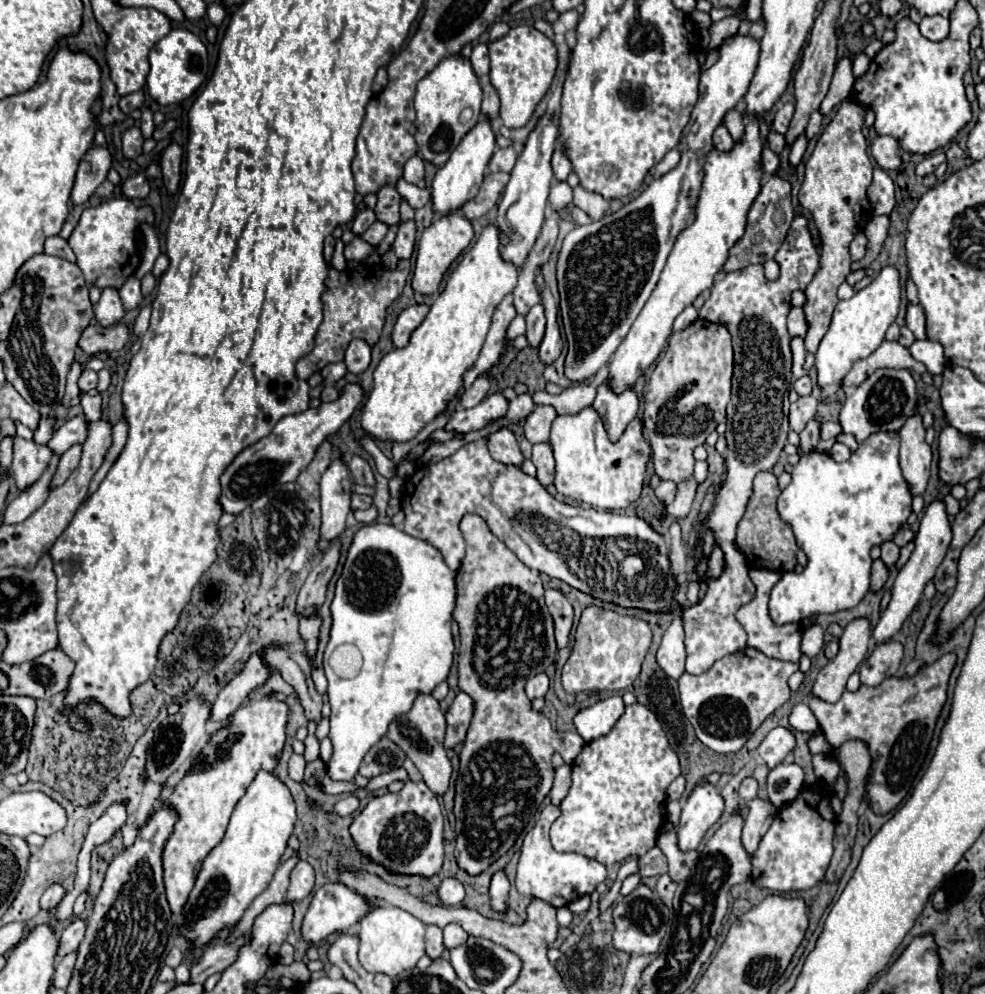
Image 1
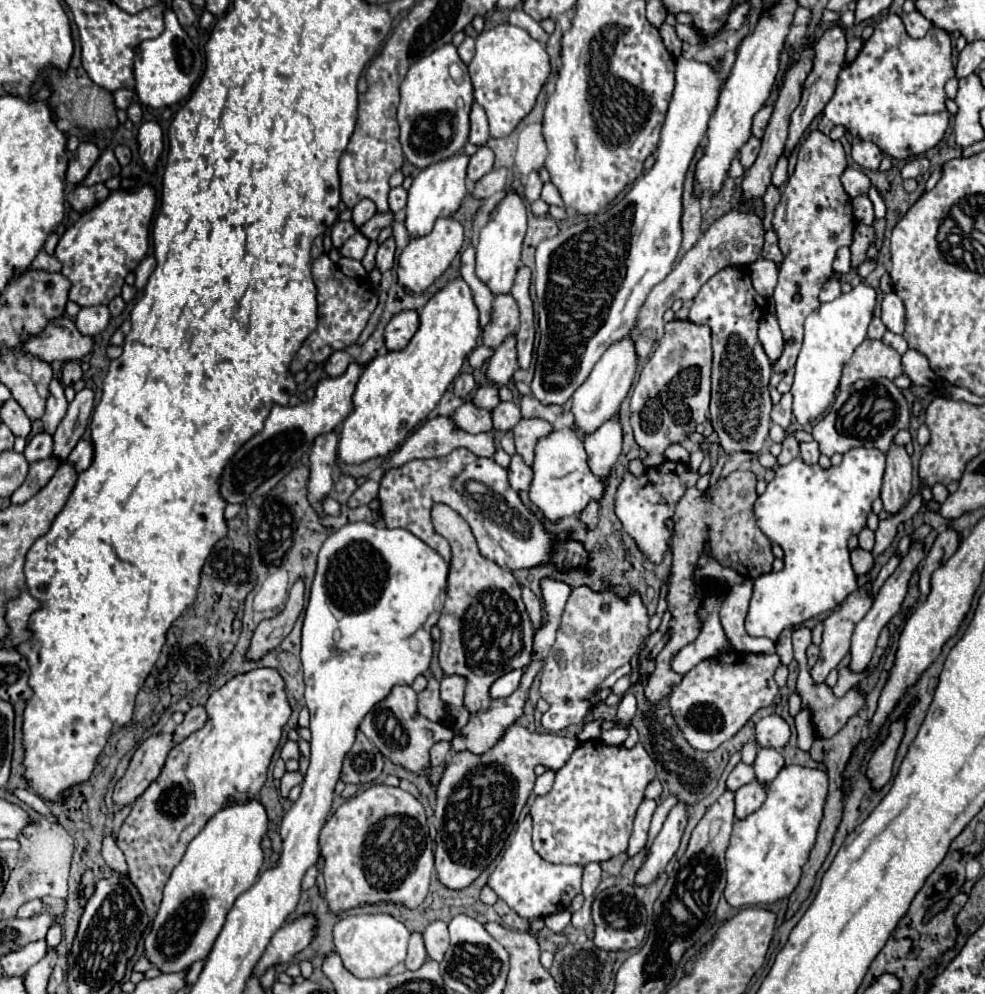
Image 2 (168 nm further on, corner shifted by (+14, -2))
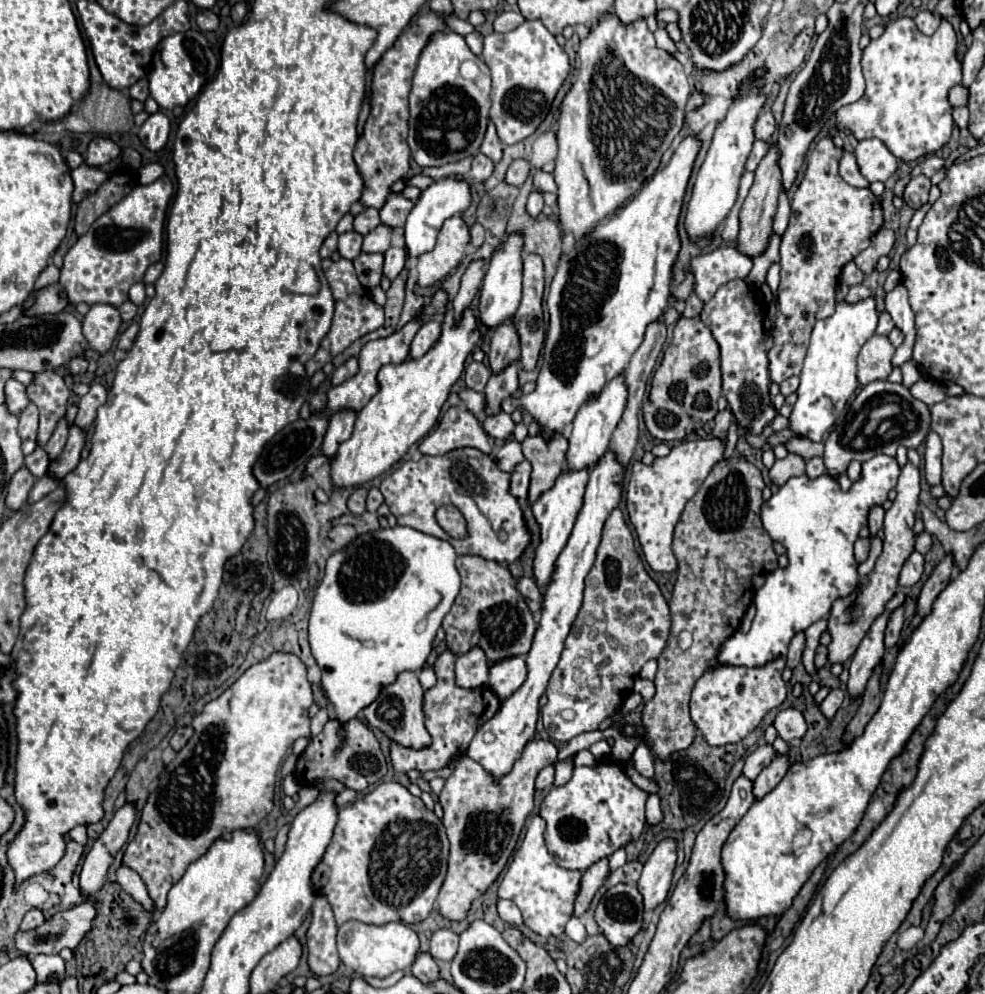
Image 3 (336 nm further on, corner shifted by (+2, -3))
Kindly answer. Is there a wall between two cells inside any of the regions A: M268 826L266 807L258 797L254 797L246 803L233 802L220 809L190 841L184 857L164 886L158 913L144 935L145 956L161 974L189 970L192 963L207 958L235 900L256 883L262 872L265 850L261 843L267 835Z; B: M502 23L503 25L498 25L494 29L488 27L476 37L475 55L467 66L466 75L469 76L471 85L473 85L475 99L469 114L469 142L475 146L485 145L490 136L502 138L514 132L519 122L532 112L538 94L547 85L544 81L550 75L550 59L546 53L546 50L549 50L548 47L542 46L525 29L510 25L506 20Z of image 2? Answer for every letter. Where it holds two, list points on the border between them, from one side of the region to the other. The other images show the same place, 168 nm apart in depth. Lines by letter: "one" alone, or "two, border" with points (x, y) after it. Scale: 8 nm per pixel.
A: one
B: two, border (476, 100), (485, 113), (490, 135)

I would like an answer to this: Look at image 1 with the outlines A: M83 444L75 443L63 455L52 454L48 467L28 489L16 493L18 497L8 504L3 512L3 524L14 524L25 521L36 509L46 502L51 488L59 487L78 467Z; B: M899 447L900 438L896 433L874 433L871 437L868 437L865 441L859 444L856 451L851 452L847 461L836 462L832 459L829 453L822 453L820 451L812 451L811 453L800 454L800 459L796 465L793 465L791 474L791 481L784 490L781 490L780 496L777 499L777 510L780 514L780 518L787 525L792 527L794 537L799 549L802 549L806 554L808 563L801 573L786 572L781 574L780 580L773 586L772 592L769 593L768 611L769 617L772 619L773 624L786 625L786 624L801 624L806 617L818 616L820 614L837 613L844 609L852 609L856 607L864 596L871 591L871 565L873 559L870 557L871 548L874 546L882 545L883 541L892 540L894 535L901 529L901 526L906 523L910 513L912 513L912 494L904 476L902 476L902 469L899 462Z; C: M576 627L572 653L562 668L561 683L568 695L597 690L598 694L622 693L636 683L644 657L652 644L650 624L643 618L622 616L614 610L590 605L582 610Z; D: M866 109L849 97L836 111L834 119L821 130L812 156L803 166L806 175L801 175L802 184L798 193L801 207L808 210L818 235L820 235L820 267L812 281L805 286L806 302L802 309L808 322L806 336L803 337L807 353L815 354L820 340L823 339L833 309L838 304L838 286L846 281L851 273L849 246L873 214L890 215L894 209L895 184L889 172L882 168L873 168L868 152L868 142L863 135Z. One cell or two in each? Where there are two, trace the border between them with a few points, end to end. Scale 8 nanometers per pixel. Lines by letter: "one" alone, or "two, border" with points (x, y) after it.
A: two, border (60, 456), (54, 476), (50, 482), (51, 487)
B: one
C: one
D: two, border (874, 169), (872, 171), (872, 180), (866, 190), (867, 199), (873, 213)

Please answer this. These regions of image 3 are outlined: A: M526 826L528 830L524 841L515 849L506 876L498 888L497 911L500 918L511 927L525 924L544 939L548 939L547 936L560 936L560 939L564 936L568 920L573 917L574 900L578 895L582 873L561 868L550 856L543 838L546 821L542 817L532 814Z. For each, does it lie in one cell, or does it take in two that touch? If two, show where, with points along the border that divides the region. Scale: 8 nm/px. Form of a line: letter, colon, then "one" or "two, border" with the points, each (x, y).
A: two, border (499, 899), (509, 899), (521, 913), (523, 923)

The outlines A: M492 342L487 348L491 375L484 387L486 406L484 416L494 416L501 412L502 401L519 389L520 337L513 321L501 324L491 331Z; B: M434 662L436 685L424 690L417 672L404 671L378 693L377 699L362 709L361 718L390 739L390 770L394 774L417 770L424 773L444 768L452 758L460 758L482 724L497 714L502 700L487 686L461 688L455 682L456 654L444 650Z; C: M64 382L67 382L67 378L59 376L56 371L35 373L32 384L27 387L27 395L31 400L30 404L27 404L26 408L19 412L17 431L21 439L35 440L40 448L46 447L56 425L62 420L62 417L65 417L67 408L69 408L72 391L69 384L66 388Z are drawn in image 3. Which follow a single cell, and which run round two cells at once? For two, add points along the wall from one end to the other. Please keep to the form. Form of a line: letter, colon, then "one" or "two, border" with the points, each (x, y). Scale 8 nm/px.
A: two, border (518, 361), (513, 361), (501, 371), (491, 375)
B: two, border (425, 690), (421, 710), (429, 743), (416, 749), (390, 741)
C: two, border (31, 400), (38, 411), (38, 427), (35, 440)

